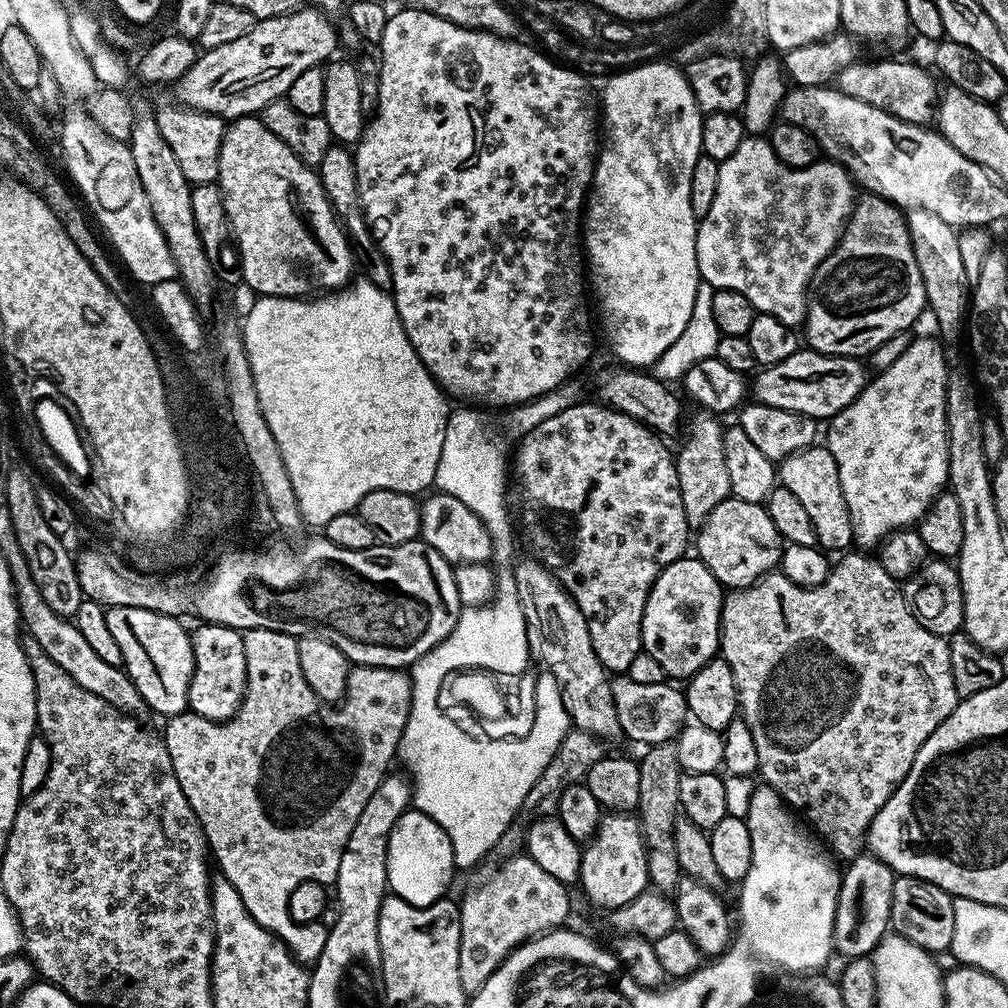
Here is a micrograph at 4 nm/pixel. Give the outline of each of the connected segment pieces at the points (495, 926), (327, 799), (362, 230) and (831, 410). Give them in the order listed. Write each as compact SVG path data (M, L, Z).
M527 854L509 856L503 861L501 868L496 868L481 884L476 884L464 896L464 901L459 901L460 909L460 949L458 950L458 982L462 982L465 994L477 992L500 968L504 961L515 948L536 939L546 932L551 932L561 926L567 925L568 911L572 908L572 900L568 897L569 889L558 878L546 874L538 862L534 862Z
M249 628L243 633L244 649L246 650L246 686L244 687L244 701L240 704L240 709L230 717L229 720L207 720L191 710L180 712L176 716L167 717L168 724L162 731L162 739L166 750L170 754L170 762L174 766L174 774L178 778L178 786L182 786L182 794L186 794L186 802L194 810L198 822L204 831L204 837L208 839L208 850L211 859L216 864L224 877L231 882L234 890L242 898L246 910L267 932L273 932L280 941L292 949L292 955L305 966L316 963L318 954L322 954L322 946L326 946L328 929L319 922L315 924L299 924L290 918L288 903L290 902L290 890L307 880L313 880L325 886L331 885L338 874L338 862L342 862L342 850L350 838L350 830L354 830L354 822L358 822L358 814L362 814L362 809L366 807L366 802L378 790L378 786L384 781L385 776L389 775L388 768L397 759L400 750L400 739L402 730L408 721L408 711L412 701L412 682L407 671L399 668L365 668L356 666L349 671L344 699L339 701L338 706L332 706L328 711L328 724L332 728L368 728L368 764L359 768L352 764L352 752L344 748L344 744L336 736L331 736L324 729L324 716L320 713L322 702L310 690L306 678L302 678L302 666L298 666L298 646L297 637L287 636L285 632L278 630L266 630L265 628Z
M333 142L330 150L322 157L322 162L315 165L314 171L322 182L322 190L326 190L326 198L332 209L336 211L336 219L344 228L348 236L348 245L352 247L352 255L355 263L362 271L363 279L374 282L374 286L388 290L392 287L392 271L388 265L388 259L382 254L376 240L372 237L370 226L364 217L362 202L358 194L358 174L356 173L355 155L345 145Z
M804 346L800 351L790 354L786 362L761 367L751 377L750 396L757 404L811 416L817 422L828 422L862 394L870 376L864 373L860 364L863 363L854 356L827 356Z

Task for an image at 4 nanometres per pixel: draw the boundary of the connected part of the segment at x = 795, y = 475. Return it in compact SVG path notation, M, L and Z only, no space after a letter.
M809 446L779 461L778 480L783 488L790 490L790 494L798 497L798 502L802 502L806 514L810 514L810 522L814 522L817 545L829 553L840 554L851 549L854 544L850 510L842 494L842 482L838 478L838 462L834 462L834 454L830 454L826 446L816 447Z

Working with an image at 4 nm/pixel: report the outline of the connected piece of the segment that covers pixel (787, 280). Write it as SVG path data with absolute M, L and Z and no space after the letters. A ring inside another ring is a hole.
M745 138L742 146L730 154L730 158L720 161L718 170L718 191L714 194L714 203L710 206L710 214L699 217L696 226L696 257L698 258L698 270L703 283L711 284L713 289L729 288L738 290L738 294L746 294L750 302L755 306L757 313L778 318L786 326L796 328L803 325L804 315L808 313L808 284L812 281L812 275L817 266L827 258L834 250L834 246L840 241L840 233L844 231L844 225L848 215L852 213L852 205L858 196L858 188L848 171L834 160L821 158L816 163L805 168L791 168L786 166L774 154L771 143L764 138Z

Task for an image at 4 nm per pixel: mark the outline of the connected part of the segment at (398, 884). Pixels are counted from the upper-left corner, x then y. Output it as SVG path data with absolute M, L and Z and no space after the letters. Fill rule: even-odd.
M409 810L398 818L388 839L388 886L391 895L402 898L419 908L430 906L449 895L452 875L458 872L454 850L446 830L425 812Z

